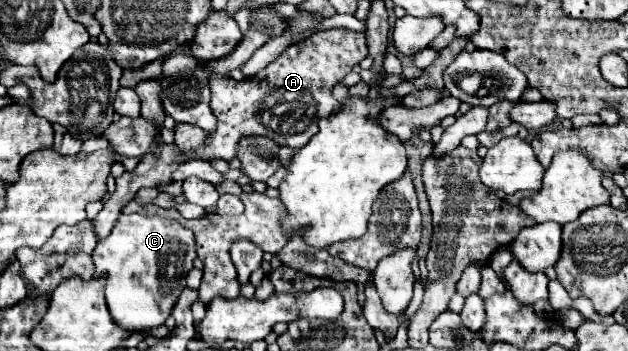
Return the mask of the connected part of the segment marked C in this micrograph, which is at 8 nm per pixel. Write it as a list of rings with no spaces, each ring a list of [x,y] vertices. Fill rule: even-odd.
[[[120,214],[110,236],[100,240],[92,252],[94,278],[100,274],[106,276],[106,304],[116,326],[132,334],[148,332],[152,328],[162,326],[168,320],[180,292],[186,288],[186,274],[190,272],[194,258],[196,258],[194,234],[182,228],[178,222],[162,218],[162,216]]]

